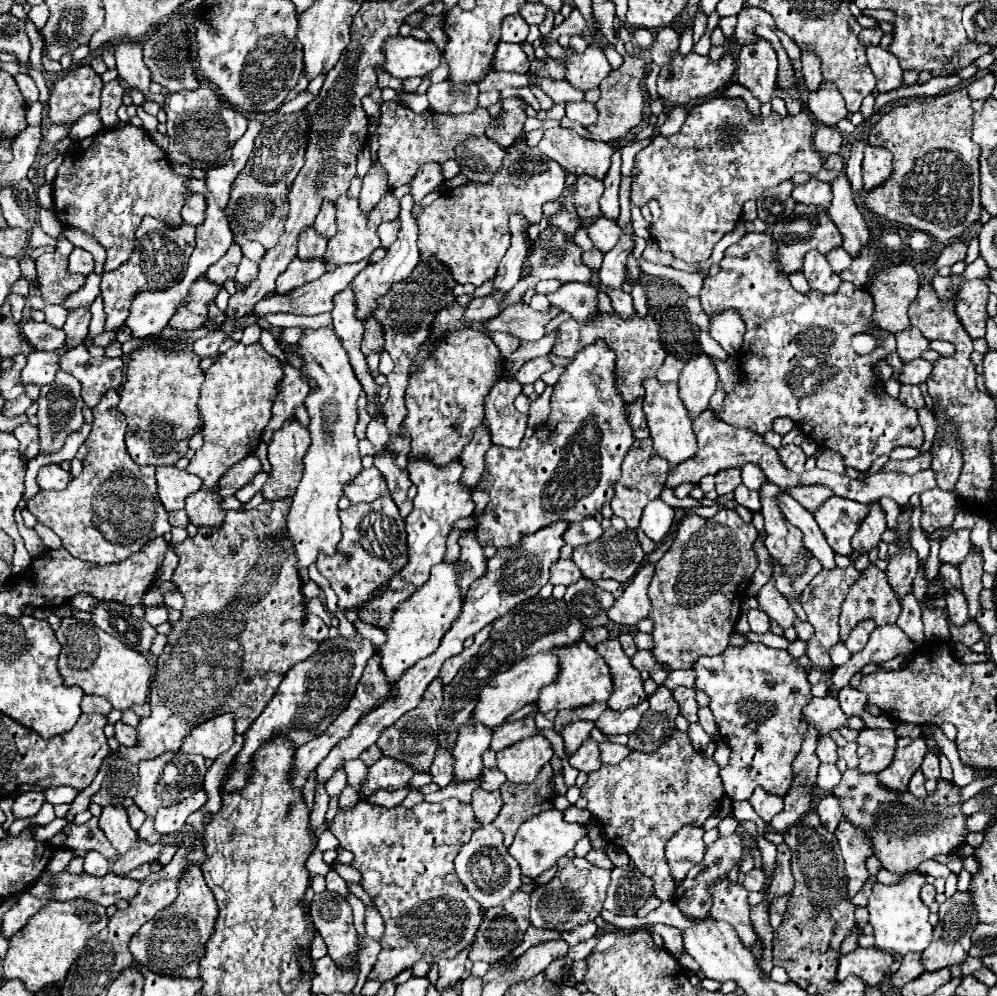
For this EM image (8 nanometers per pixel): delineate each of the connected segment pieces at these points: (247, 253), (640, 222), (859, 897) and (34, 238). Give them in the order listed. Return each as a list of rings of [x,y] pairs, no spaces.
[[[236,237],[236,241],[240,243],[240,247],[242,247],[242,253],[244,253],[244,257],[248,257],[248,259],[252,259],[254,263],[258,263],[258,259],[266,253],[266,249],[260,245],[260,243],[256,243],[256,241],[248,241],[248,239],[244,239],[244,237]]]
[[[631,202],[631,220],[633,223],[634,233],[646,240],[651,239],[650,224],[645,221],[641,215],[641,210]]]
[[[870,875],[870,879],[862,885],[862,889],[852,897],[852,903],[854,905],[866,905],[868,903],[868,895],[870,895],[870,889],[872,889],[872,885],[876,883],[876,877],[872,877]]]
[[[36,224],[33,227],[33,229],[31,230],[31,234],[32,235],[31,235],[29,244],[27,245],[25,249],[25,258],[30,258],[32,251],[37,247],[43,246],[44,242],[45,242],[45,246],[46,245],[51,245],[51,246],[56,245],[56,239],[46,235],[42,231],[39,224]]]

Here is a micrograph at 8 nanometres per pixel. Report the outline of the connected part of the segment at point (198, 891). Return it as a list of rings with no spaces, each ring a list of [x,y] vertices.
[[[194,865],[184,873],[180,879],[178,887],[178,897],[176,901],[156,913],[148,923],[140,927],[140,931],[132,937],[130,941],[130,953],[134,955],[136,963],[144,969],[150,969],[158,975],[166,975],[166,969],[172,977],[186,977],[186,979],[196,979],[198,977],[198,965],[200,959],[204,957],[204,945],[208,937],[214,933],[218,909],[216,901],[212,897],[212,891],[208,889],[202,871]]]

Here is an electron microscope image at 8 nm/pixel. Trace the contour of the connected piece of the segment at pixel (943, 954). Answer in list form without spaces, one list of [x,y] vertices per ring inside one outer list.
[[[964,891],[964,893],[954,893],[952,897],[948,897],[942,905],[940,905],[940,923],[938,927],[934,927],[934,935],[932,935],[932,943],[930,947],[922,953],[922,963],[926,967],[926,971],[936,971],[942,967],[952,967],[952,965],[960,965],[966,957],[968,957],[968,949],[972,947],[972,929],[976,929],[978,925],[978,917],[976,917],[976,907],[972,905],[972,893]]]

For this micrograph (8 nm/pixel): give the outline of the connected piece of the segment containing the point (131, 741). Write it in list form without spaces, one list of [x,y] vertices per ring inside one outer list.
[[[118,721],[114,727],[116,727],[114,737],[118,739],[120,745],[126,745],[126,747],[136,745],[136,729],[134,729],[134,727],[130,727],[130,725],[122,723],[122,721]]]

